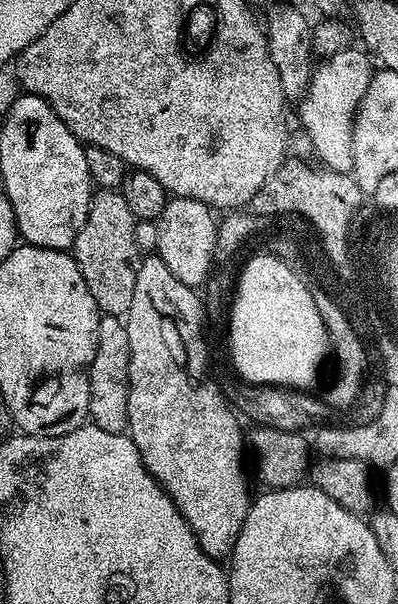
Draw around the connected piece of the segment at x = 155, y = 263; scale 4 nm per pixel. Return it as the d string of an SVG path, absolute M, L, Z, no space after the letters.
M154 253L142 258L141 266L137 268L135 297L131 297L131 309L128 315L124 316L123 322L127 329L127 341L131 345L129 425L127 434L139 449L145 468L157 479L157 484L173 498L179 513L183 513L187 525L191 525L191 529L195 533L199 545L207 553L207 557L218 561L228 560L235 549L235 541L239 541L239 533L243 529L243 521L249 512L251 494L249 495L249 479L245 476L247 465L237 463L237 448L243 445L243 431L241 435L241 427L237 424L238 416L235 414L235 411L225 411L225 403L221 403L221 399L217 399L219 392L214 387L209 387L213 380L210 373L205 372L205 341L207 345L207 335L203 330L203 303L200 299L189 295L189 292L185 292L185 287L179 286L179 277L175 277L175 273L171 273L171 269L167 269L167 265L163 265L163 261Z

